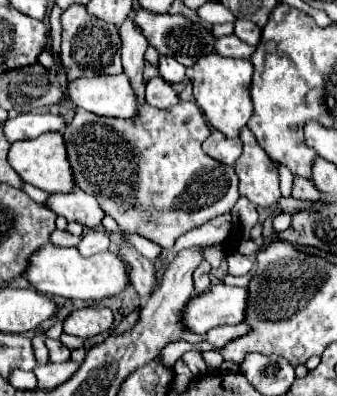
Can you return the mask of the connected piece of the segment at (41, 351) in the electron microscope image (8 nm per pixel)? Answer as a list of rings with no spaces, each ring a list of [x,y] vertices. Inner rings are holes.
[[[37,335],[31,339],[36,360],[47,359],[47,361],[37,361],[38,365],[45,365],[49,361],[49,353],[44,343],[44,339],[46,339],[45,335]]]

